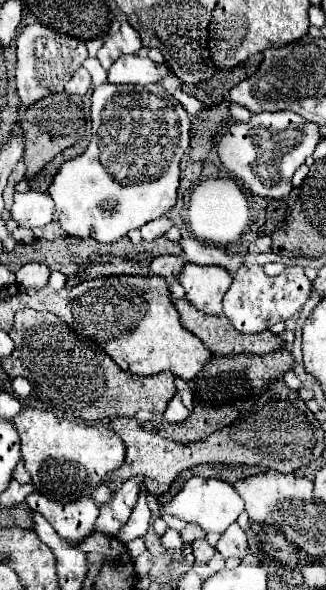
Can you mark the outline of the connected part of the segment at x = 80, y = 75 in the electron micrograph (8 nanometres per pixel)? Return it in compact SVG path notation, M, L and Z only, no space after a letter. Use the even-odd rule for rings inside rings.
M80 67L80 69L72 75L72 79L68 81L66 91L72 93L72 95L86 95L86 93L90 91L90 87L92 87L90 73L88 73L84 67Z

